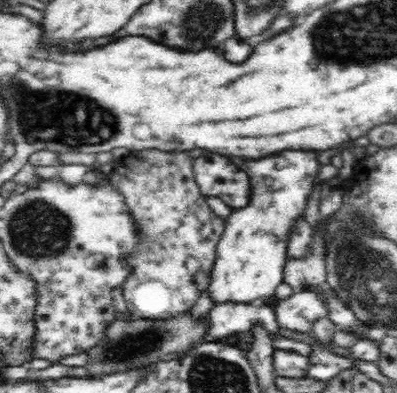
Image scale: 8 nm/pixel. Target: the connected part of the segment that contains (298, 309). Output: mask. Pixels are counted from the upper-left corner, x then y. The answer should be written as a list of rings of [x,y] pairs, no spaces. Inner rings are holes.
[[[317,287],[295,290],[290,297],[280,300],[275,309],[280,328],[306,334],[313,334],[314,322],[318,318],[326,318],[328,314],[327,302]]]

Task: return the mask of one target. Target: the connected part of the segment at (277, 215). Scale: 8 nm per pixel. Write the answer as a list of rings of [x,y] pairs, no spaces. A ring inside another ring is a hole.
[[[286,150],[286,152],[278,152],[274,156],[264,158],[243,158],[242,156],[236,158],[234,156],[232,162],[236,162],[249,176],[252,196],[244,208],[235,209],[225,220],[224,230],[216,244],[214,264],[210,270],[210,280],[206,284],[206,290],[210,292],[210,298],[216,305],[225,302],[257,304],[275,294],[274,290],[283,282],[282,270],[289,258],[287,254],[288,232],[296,216],[304,213],[307,200],[312,195],[316,184],[320,184],[321,181],[317,179],[317,175],[322,165],[318,163],[315,151],[301,150]]]

